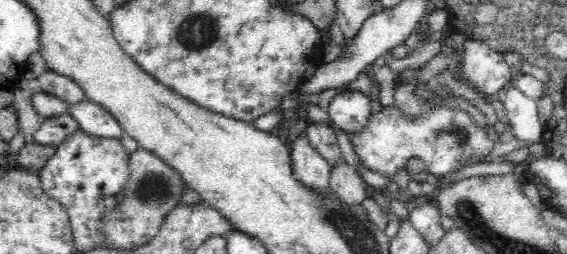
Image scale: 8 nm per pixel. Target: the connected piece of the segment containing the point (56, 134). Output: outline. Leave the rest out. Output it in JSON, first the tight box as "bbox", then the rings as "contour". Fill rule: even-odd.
{"bbox":[33,112,79,146],"contour":[[[67,112],[56,117],[43,119],[33,138],[34,142],[41,146],[58,146],[65,138],[79,129],[77,120]]]}

